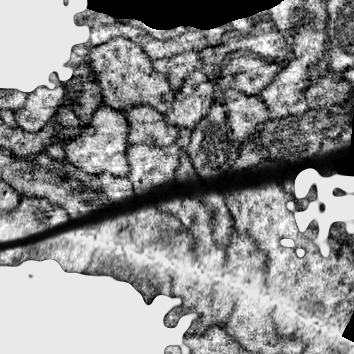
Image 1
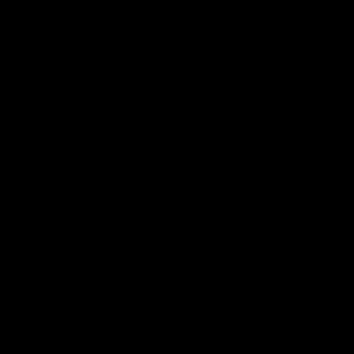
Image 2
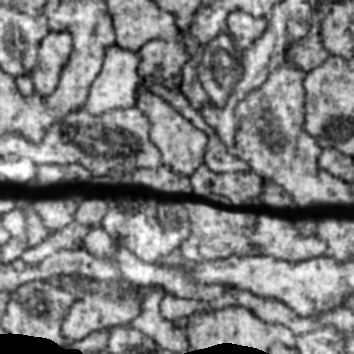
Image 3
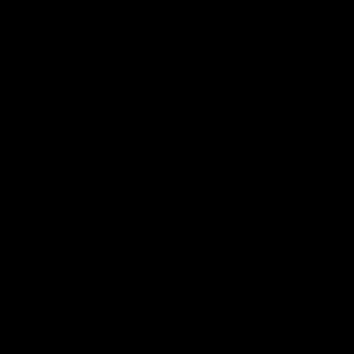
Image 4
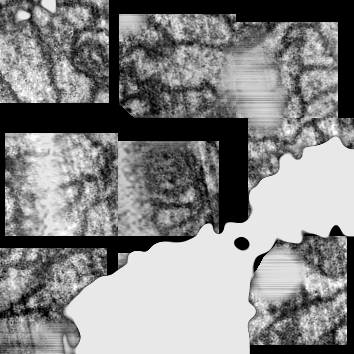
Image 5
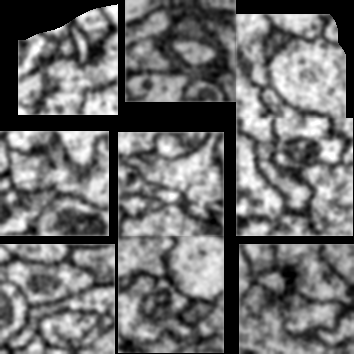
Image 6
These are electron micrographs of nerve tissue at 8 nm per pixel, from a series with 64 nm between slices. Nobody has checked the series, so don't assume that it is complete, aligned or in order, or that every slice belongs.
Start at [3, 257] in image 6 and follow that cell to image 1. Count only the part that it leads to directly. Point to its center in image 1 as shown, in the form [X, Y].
[1, 198]

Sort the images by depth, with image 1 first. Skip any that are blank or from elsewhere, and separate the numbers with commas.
1, 3, 5, 6

